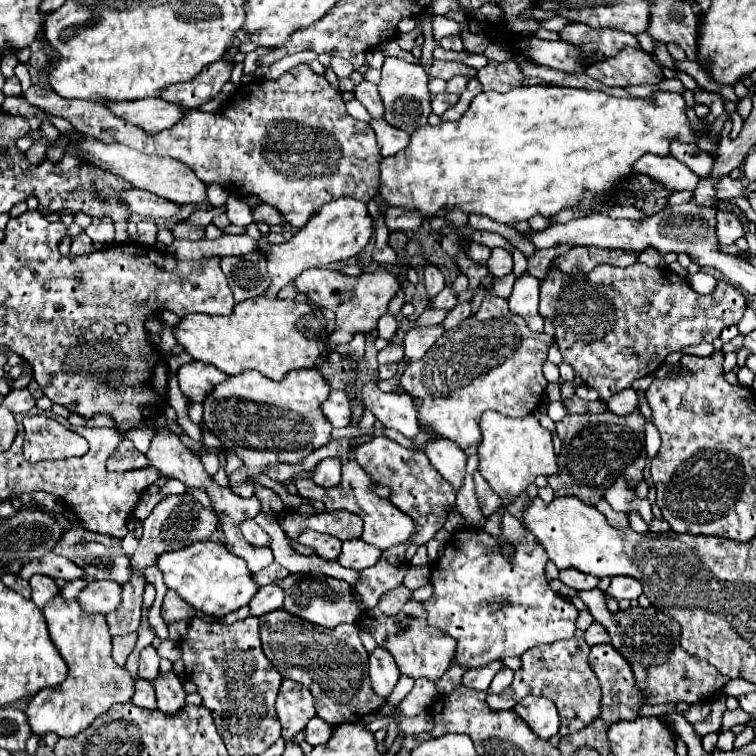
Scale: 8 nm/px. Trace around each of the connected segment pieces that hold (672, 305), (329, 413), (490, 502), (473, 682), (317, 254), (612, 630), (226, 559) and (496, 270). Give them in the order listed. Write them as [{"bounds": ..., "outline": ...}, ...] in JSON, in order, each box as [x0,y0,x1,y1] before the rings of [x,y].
[{"bounds":[539,262,745,400],"outline":[[[639,262],[627,268],[601,264],[589,272],[587,278],[563,278],[563,274],[551,266],[541,280],[539,314],[551,318],[555,326],[555,344],[563,354],[563,362],[571,364],[575,374],[605,400],[629,388],[637,378],[653,374],[665,362],[667,354],[691,344],[713,342],[725,326],[739,324],[745,308],[745,294],[727,282],[717,282],[711,294],[699,294],[685,280],[673,277],[670,272],[665,274],[663,268],[649,268]]]},{"bounds":[323,390,351,428],"outline":[[[333,390],[329,400],[323,402],[323,414],[329,418],[333,428],[343,428],[351,422],[351,400],[345,390]]]},{"bounds":[473,470,501,516],"outline":[[[479,470],[473,474],[473,480],[475,480],[475,494],[477,494],[477,500],[479,500],[479,508],[483,512],[483,516],[491,516],[493,512],[499,510],[501,506],[501,498],[491,490],[491,486],[485,482],[485,478],[479,474]]]},{"bounds":[463,660,503,692],"outline":[[[495,660],[495,662],[489,662],[487,666],[481,666],[481,668],[475,668],[475,670],[467,670],[465,676],[463,676],[463,684],[465,684],[467,688],[487,692],[489,682],[493,680],[493,676],[495,676],[501,668],[503,668],[503,662],[501,662],[501,660]]]},{"bounds":[261,198,373,299],"outline":[[[339,198],[327,202],[311,216],[307,226],[303,226],[291,240],[283,244],[269,244],[261,250],[261,254],[269,262],[267,272],[271,274],[273,280],[273,284],[263,293],[263,296],[269,299],[276,298],[285,284],[293,282],[295,276],[299,276],[307,268],[321,268],[359,254],[369,244],[371,236],[373,236],[373,218],[367,212],[365,202],[359,202],[355,198]]]},{"bounds":[579,588,729,704],"outline":[[[599,588],[579,592],[579,598],[585,602],[593,618],[603,624],[611,636],[611,644],[615,650],[629,662],[635,674],[635,682],[639,686],[639,692],[643,696],[645,704],[699,704],[709,702],[717,692],[723,690],[723,686],[729,682],[727,676],[723,676],[717,668],[707,664],[705,660],[699,660],[695,656],[689,656],[681,644],[679,644],[679,630],[681,626],[659,612],[657,608],[629,608],[619,612],[609,612],[605,606],[603,592]]]},{"bounds":[157,540,259,618],"outline":[[[215,540],[195,542],[177,552],[167,552],[157,560],[157,568],[163,572],[167,588],[177,590],[177,594],[197,610],[205,614],[215,614],[219,618],[249,604],[251,596],[259,590],[243,558],[231,554],[227,546]]]},{"bounds":[487,248,513,276],"outline":[[[493,248],[491,258],[487,262],[487,268],[493,276],[505,276],[513,270],[513,258],[511,252],[505,248]]]}]

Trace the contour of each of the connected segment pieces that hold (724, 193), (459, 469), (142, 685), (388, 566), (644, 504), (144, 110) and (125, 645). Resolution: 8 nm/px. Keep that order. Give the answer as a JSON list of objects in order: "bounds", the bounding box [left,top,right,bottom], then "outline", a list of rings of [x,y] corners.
[{"bounds":[717,176,749,200],"outline":[[[731,176],[721,178],[721,182],[717,186],[717,196],[719,196],[719,200],[731,200],[731,198],[737,198],[737,196],[749,198],[747,188],[739,180],[733,180]]]},{"bounds":[423,434,465,488],"outline":[[[429,434],[427,444],[423,448],[435,470],[453,486],[459,488],[465,478],[465,452],[447,438],[435,438],[435,434]]]},{"bounds":[131,678,155,708],"outline":[[[137,678],[135,680],[135,694],[131,698],[131,702],[135,706],[141,706],[141,708],[155,708],[155,690],[153,690],[153,684],[147,682],[147,680],[141,680]]]},{"bounds":[355,542,409,608],"outline":[[[407,542],[395,548],[387,548],[373,568],[361,572],[355,590],[367,608],[375,608],[381,594],[403,582],[405,570],[409,566],[409,562],[405,560],[405,550]]]},{"bounds":[605,478,655,524],"outline":[[[619,478],[615,482],[615,486],[611,486],[607,492],[605,492],[605,500],[611,504],[613,510],[617,512],[637,512],[639,516],[643,516],[643,520],[647,524],[651,524],[651,520],[655,518],[653,512],[651,512],[651,504],[649,500],[639,500],[635,498],[633,490],[627,488],[627,484],[623,482],[623,478]]]},{"bounds":[103,98,183,134],"outline":[[[143,98],[135,102],[103,102],[117,118],[143,128],[149,134],[171,128],[181,116],[183,108],[161,98]]]},{"bounds":[112,633,138,666],"outline":[[[138,633],[112,638],[112,657],[119,666],[124,666],[138,639]]]}]

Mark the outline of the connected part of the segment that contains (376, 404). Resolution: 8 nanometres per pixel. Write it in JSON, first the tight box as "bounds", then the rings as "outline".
{"bounds":[363,382,421,440],"outline":[[[367,382],[363,386],[363,404],[375,414],[377,420],[383,422],[385,428],[393,428],[409,440],[421,432],[409,394],[385,394],[379,390],[377,382]]]}

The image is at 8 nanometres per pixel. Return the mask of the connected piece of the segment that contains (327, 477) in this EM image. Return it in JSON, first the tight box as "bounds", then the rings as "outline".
{"bounds":[313,458,341,488],"outline":[[[327,458],[327,460],[321,460],[317,466],[315,466],[315,472],[313,472],[313,482],[323,486],[323,488],[331,488],[331,486],[337,486],[339,484],[339,478],[341,478],[341,470],[339,470],[339,458]]]}

